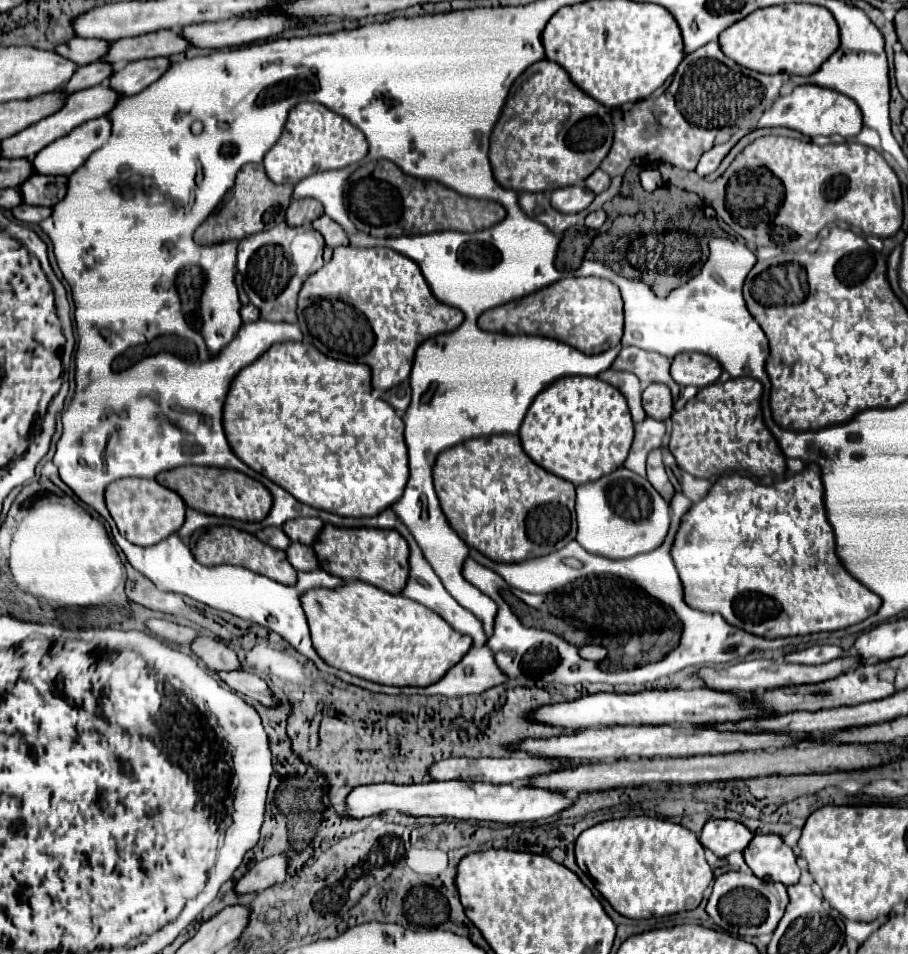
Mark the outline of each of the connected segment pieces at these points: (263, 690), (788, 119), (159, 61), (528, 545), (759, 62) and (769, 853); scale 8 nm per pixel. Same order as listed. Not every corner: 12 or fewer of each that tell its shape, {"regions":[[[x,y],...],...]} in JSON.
{"regions":[[[234,669],[218,675],[232,691],[268,707],[276,703],[254,673]],[[800,85],[760,127],[856,137],[862,113],[838,91]],[[166,57],[130,61],[110,77],[120,97],[136,95],[158,81]],[[518,435],[442,451],[450,527],[494,561],[576,539],[574,485]],[[758,9],[720,35],[758,73],[812,75],[838,49],[832,13]],[[756,835],[744,861],[760,879],[794,885],[796,855],[778,835]]]}

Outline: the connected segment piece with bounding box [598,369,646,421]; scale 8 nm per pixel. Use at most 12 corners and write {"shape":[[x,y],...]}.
{"shape":[[608,369],[598,375],[614,385],[628,401],[634,421],[646,417],[636,375]]}

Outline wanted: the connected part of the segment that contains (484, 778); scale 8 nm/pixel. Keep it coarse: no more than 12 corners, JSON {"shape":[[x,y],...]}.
{"shape":[[524,753],[502,759],[444,759],[436,781],[526,785],[530,777],[568,767]]}

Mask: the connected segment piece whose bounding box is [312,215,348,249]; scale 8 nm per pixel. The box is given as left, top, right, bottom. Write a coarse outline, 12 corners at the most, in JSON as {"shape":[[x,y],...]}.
{"shape":[[326,215],[312,227],[324,237],[328,249],[348,245],[348,235]]}

